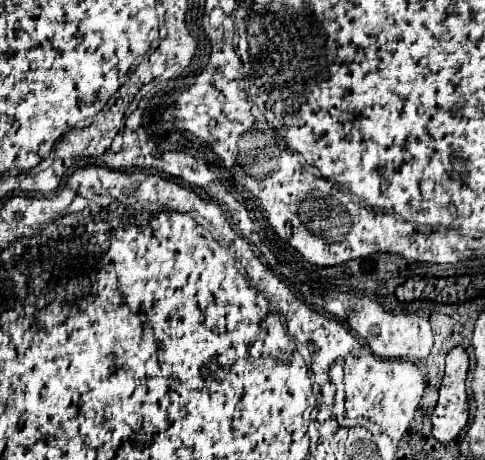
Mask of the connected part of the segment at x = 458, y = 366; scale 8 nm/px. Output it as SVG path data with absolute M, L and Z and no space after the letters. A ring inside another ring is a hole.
M454 347L446 357L446 375L440 387L440 399L432 413L432 432L440 443L450 443L458 437L468 421L468 353L464 347Z

